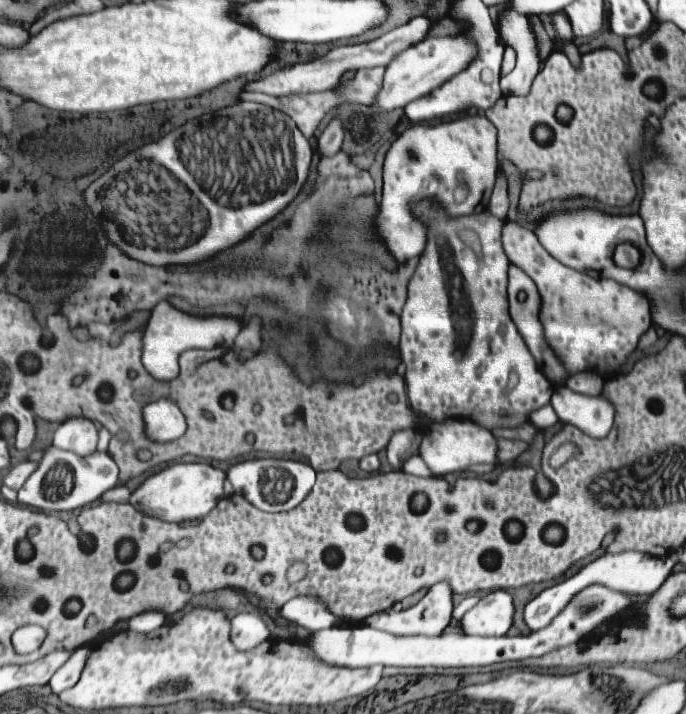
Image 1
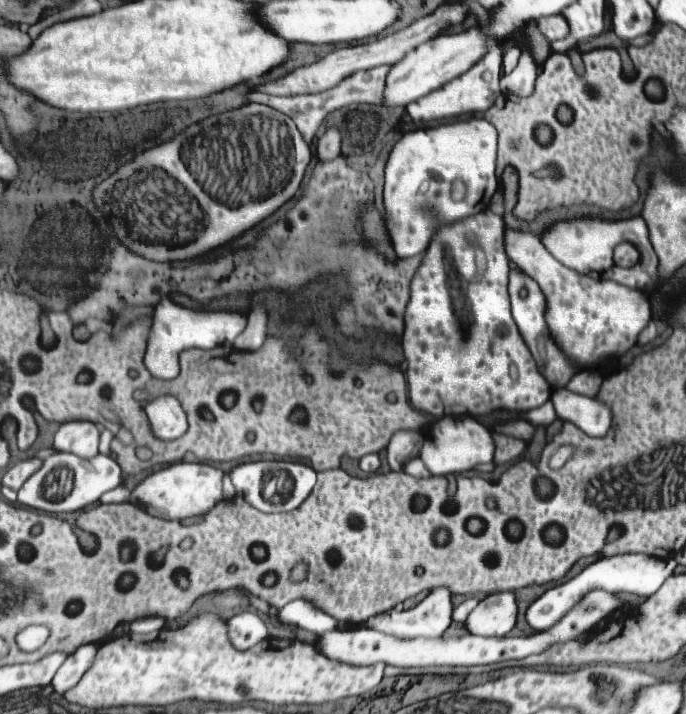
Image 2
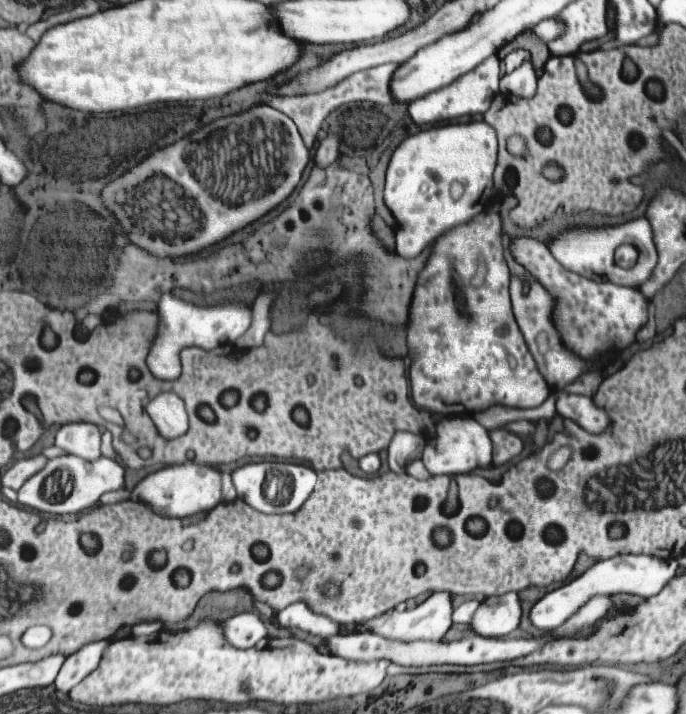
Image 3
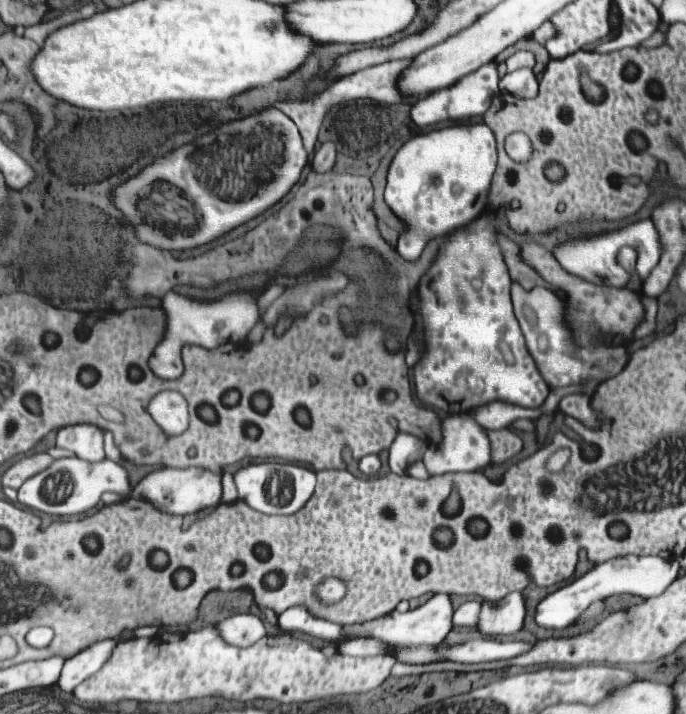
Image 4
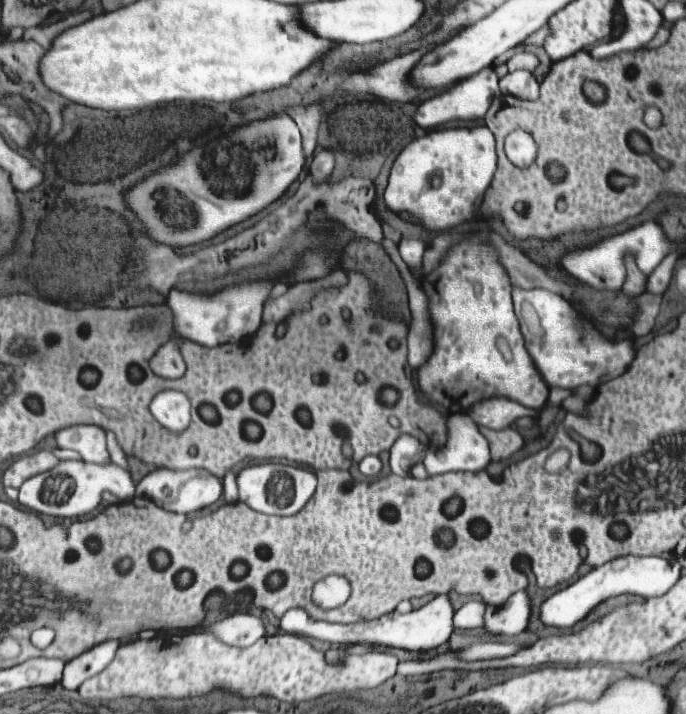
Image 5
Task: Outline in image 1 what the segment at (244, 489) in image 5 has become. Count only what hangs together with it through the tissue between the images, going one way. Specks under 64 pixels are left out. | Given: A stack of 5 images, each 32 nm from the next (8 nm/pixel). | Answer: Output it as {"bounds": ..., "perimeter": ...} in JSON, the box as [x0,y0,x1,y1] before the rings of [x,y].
{"bounds":[228,458,316,512],"perimeter":[[[258,458],[234,464],[228,470],[228,480],[232,482],[236,494],[242,494],[250,504],[264,512],[286,512],[296,508],[312,490],[316,482],[316,472],[310,464],[300,460],[278,460],[278,458]]]}

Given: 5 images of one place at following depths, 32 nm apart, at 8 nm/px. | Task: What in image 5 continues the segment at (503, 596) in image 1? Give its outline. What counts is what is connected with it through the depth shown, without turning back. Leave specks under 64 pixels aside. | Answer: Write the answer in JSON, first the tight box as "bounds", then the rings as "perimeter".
{"bounds":[486,590,532,636],"perimeter":[[[526,590],[516,592],[508,598],[508,602],[500,608],[486,610],[486,630],[490,634],[506,634],[514,636],[528,628],[532,616],[532,604]]]}

